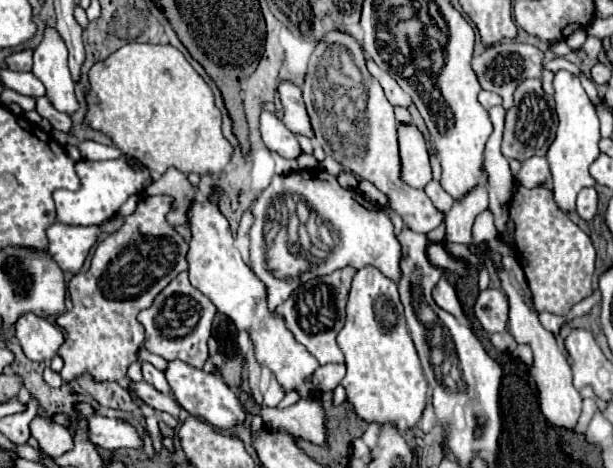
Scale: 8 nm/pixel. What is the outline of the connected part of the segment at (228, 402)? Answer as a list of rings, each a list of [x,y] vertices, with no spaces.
[[[181,360],[169,362],[169,368],[165,370],[167,382],[173,390],[175,400],[189,412],[205,420],[207,424],[215,426],[217,430],[233,430],[237,424],[245,424],[245,412],[241,404],[237,402],[237,396],[231,392],[231,388],[215,374],[207,374],[199,368],[193,368]]]

